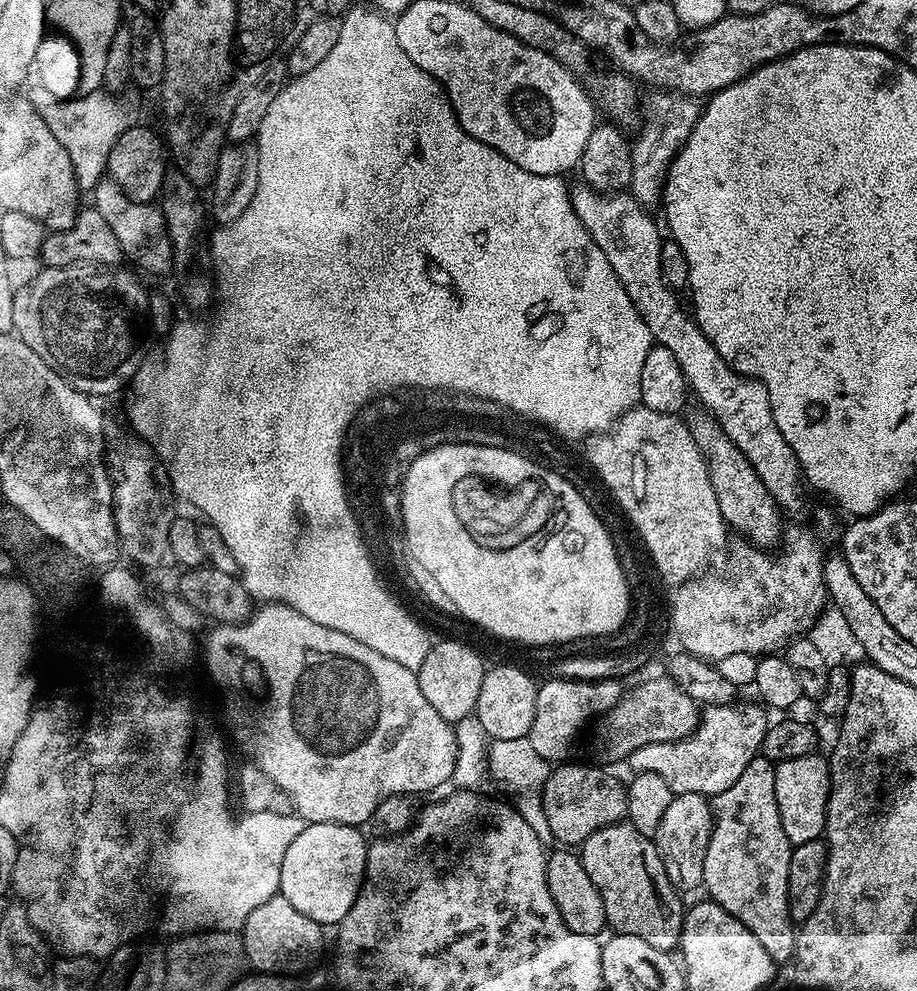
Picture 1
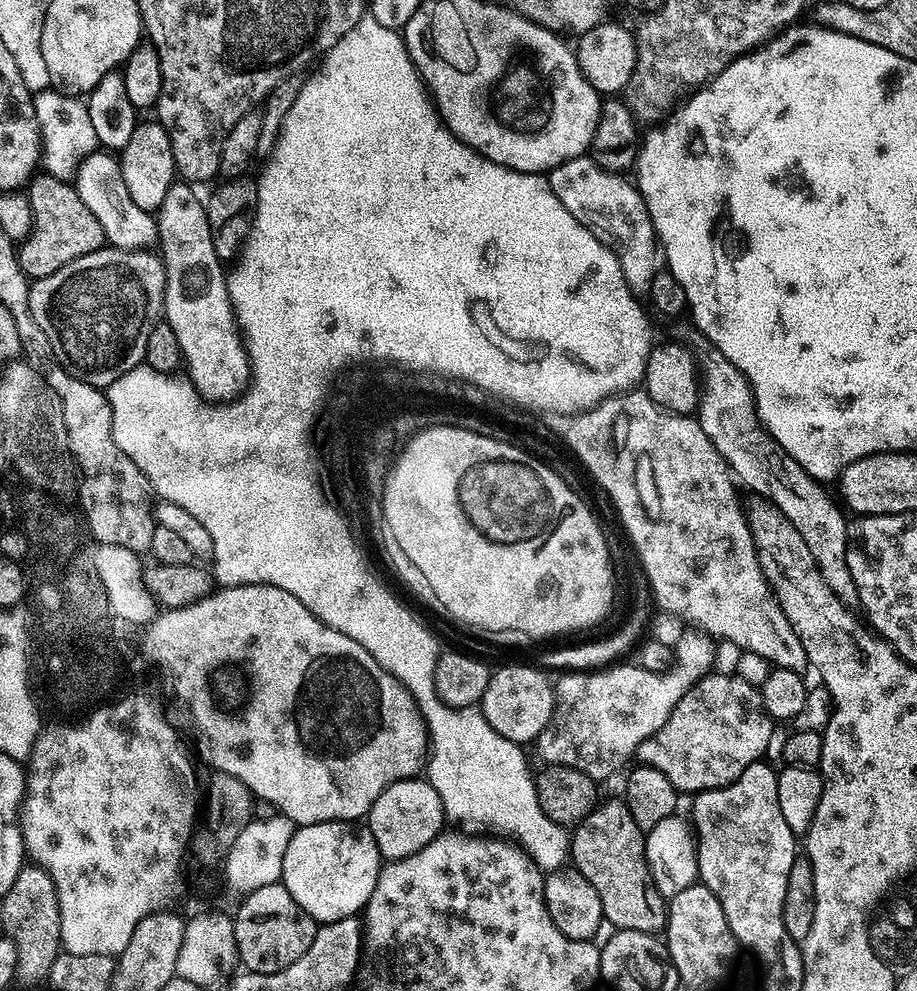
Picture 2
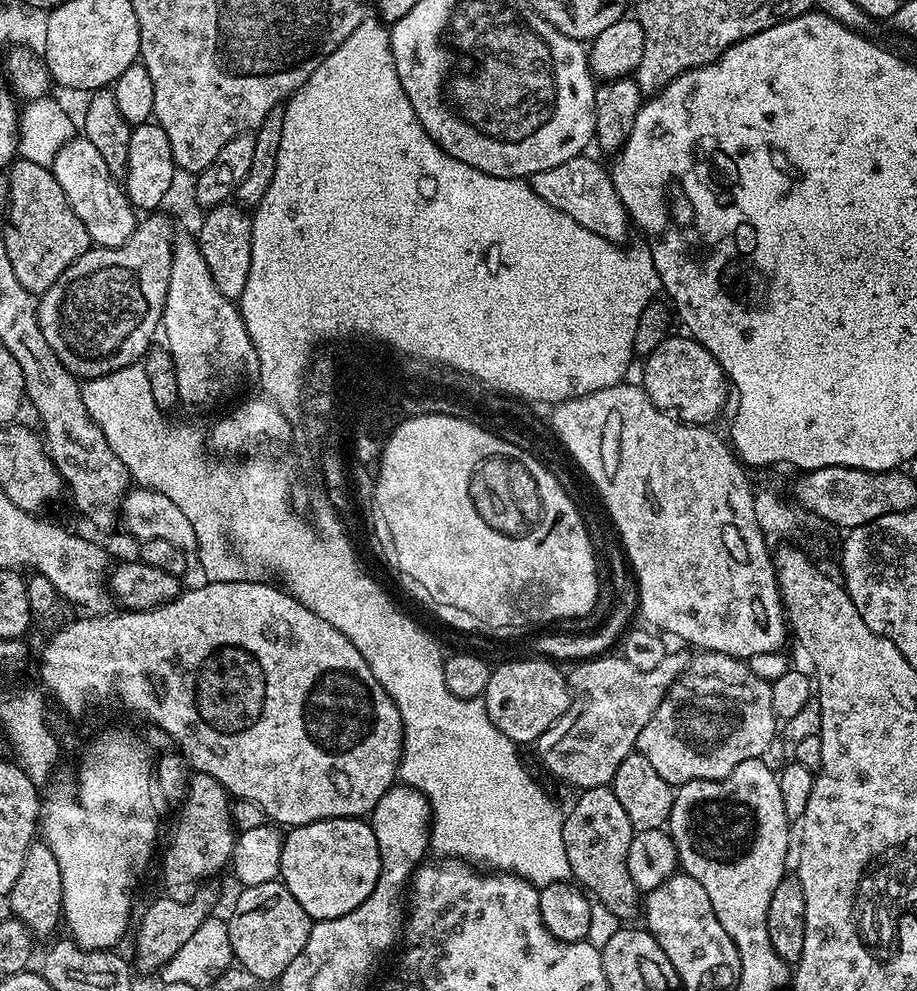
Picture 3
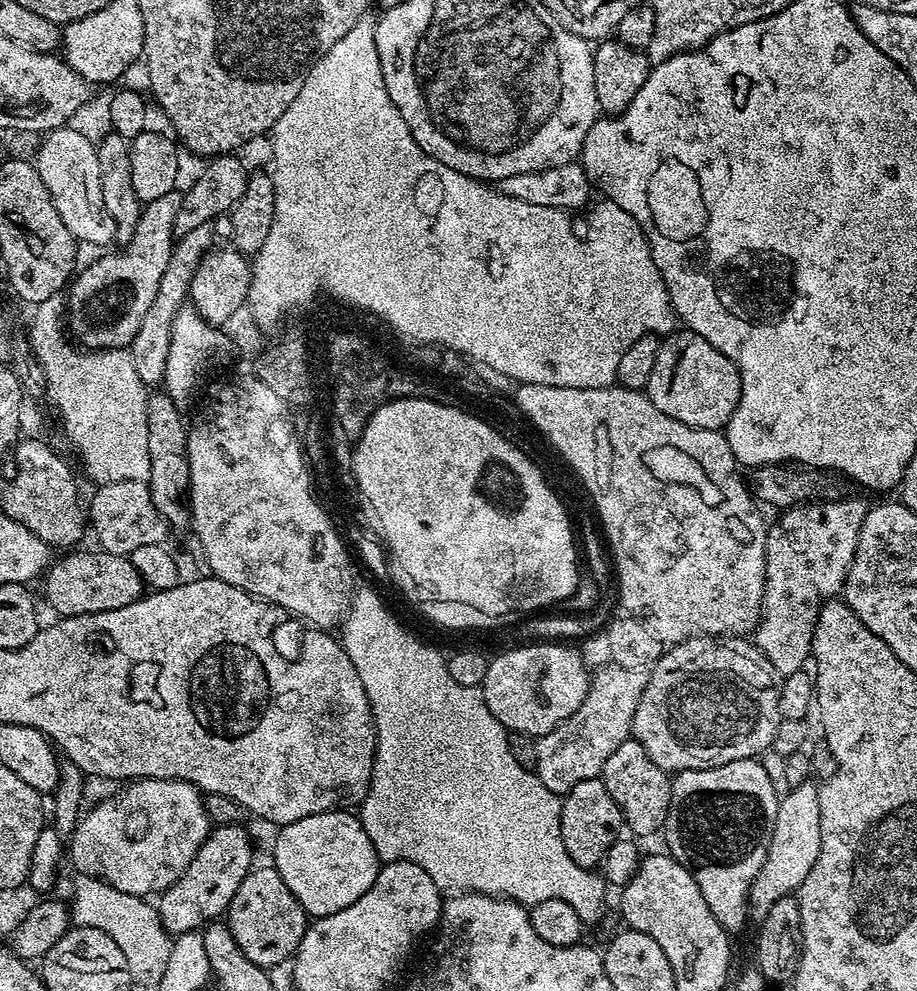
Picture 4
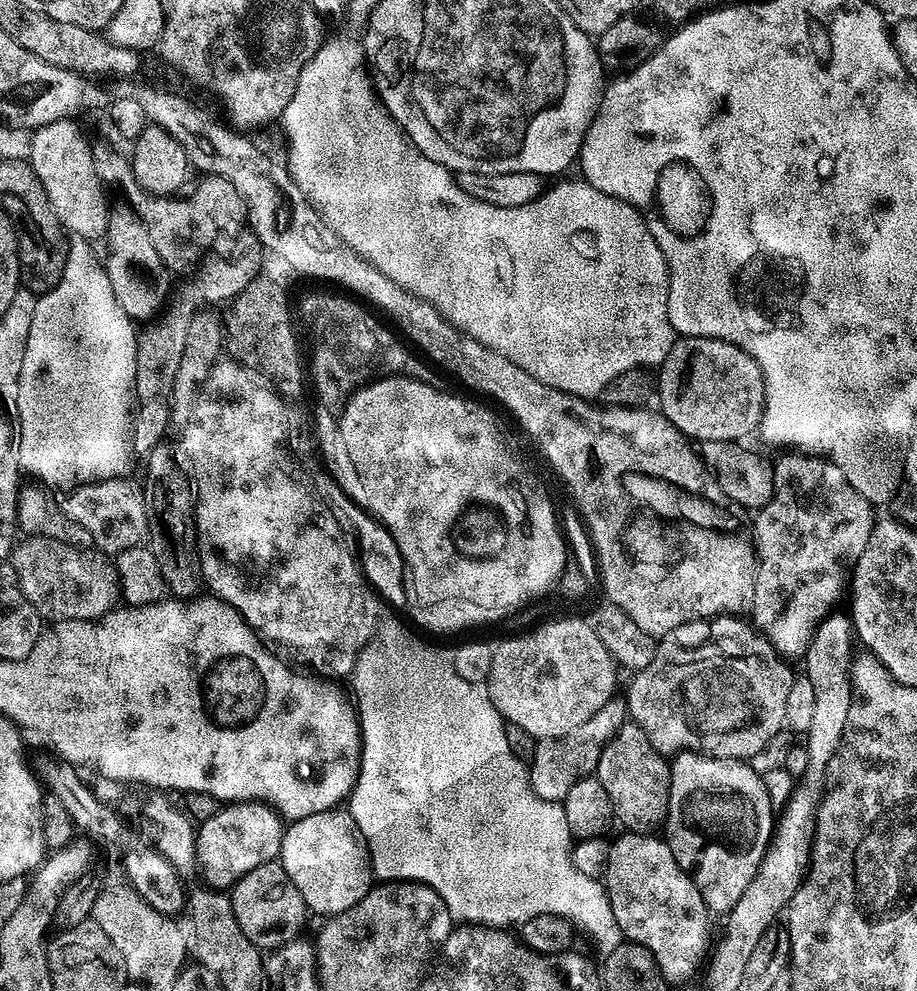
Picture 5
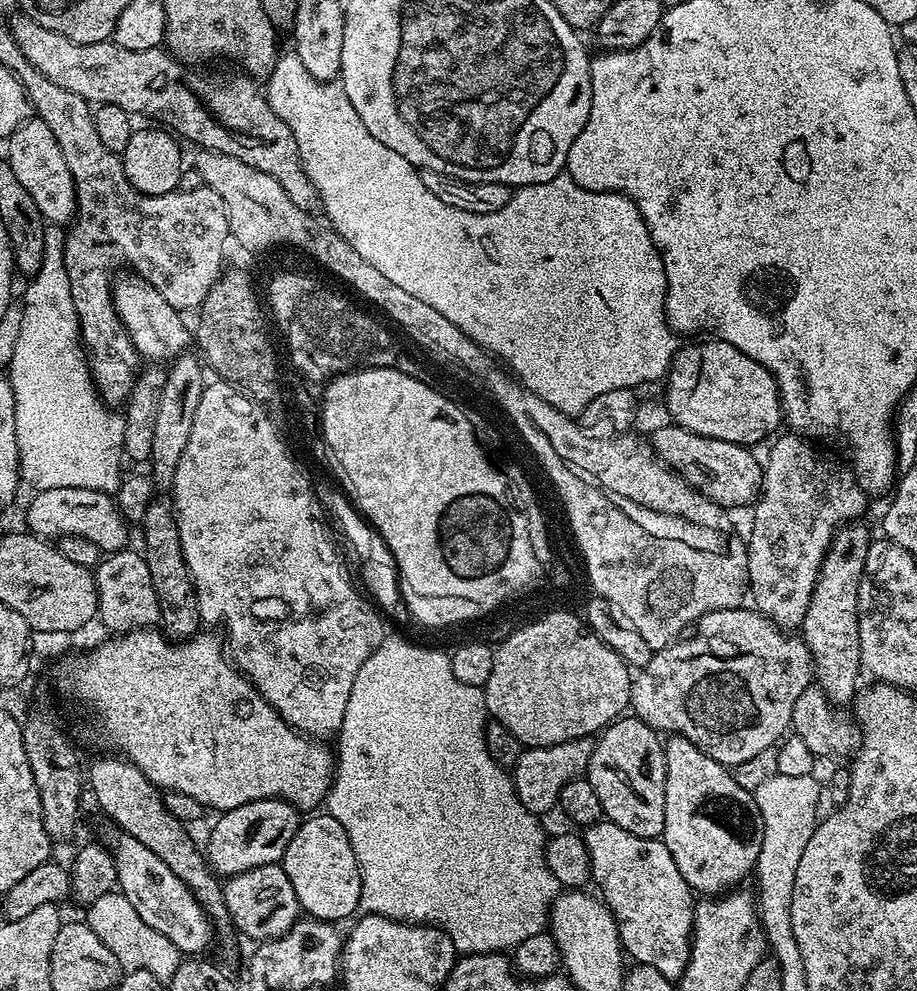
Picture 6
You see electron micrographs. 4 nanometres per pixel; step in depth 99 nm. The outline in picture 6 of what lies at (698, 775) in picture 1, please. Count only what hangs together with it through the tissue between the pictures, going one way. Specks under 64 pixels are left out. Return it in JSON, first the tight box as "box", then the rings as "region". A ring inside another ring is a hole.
{"box":[630,607,814,766],"region":[[[743,607],[732,610],[735,617],[744,616],[754,622],[752,630],[758,632],[760,640],[754,654],[738,660],[716,660],[712,656],[698,656],[694,648],[690,648],[690,638],[669,643],[667,648],[653,651],[650,662],[635,673],[630,708],[638,719],[655,728],[657,733],[684,736],[719,764],[744,766],[754,754],[773,747],[789,731],[796,699],[813,683],[814,673],[812,655],[799,635],[780,628],[772,620],[765,620],[755,610],[745,611]]]}

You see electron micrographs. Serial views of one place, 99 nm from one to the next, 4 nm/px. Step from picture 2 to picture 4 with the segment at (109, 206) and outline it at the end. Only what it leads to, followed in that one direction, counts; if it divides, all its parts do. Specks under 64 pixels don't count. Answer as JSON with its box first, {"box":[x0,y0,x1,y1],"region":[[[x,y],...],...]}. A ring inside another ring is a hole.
{"box":[34,126,116,244],"region":[[[68,126],[54,128],[39,141],[34,163],[62,222],[66,222],[66,230],[74,234],[77,242],[108,244],[116,240],[115,222],[103,205],[97,145],[90,138]]]}

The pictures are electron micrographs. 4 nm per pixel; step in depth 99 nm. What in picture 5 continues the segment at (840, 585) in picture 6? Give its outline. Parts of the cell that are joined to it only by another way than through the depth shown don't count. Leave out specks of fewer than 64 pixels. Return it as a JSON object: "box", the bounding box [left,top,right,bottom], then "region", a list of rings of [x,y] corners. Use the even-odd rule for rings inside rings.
{"box":[802,615,854,774],"region":[[[847,615],[825,616],[812,636],[810,646],[802,657],[803,675],[810,678],[812,687],[812,703],[808,716],[808,761],[816,772],[826,774],[827,760],[834,758],[840,751],[840,746],[848,724],[850,702],[852,701],[852,685],[850,681],[850,648],[854,644],[854,629]]]}

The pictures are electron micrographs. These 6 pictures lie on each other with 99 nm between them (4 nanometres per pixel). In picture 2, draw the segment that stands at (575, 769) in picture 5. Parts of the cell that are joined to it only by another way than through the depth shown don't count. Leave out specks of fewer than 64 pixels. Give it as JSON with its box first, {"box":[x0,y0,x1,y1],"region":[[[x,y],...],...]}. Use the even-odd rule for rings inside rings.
{"box":[535,630,716,782],"region":[[[688,630],[680,636],[680,641],[675,641],[675,667],[669,672],[662,674],[638,670],[635,663],[617,662],[609,667],[599,670],[574,670],[563,673],[559,679],[556,678],[553,685],[556,704],[552,714],[550,726],[545,728],[535,741],[535,748],[543,763],[553,766],[572,767],[597,782],[616,772],[629,759],[636,755],[636,748],[646,738],[650,738],[670,718],[678,699],[678,687],[697,684],[703,676],[713,671],[712,663],[716,660],[716,648],[713,637],[700,630]]]}

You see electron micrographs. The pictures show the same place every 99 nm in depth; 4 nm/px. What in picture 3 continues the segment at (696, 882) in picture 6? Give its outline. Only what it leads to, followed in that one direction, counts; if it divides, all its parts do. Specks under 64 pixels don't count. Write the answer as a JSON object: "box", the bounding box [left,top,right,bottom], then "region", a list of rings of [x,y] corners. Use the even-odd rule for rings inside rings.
{"box":[666,759,790,972],"region":[[[758,759],[738,762],[738,766],[734,766],[734,770],[730,770],[730,774],[721,780],[686,782],[675,789],[672,797],[670,818],[666,825],[668,835],[676,843],[678,864],[682,869],[683,875],[692,876],[698,882],[702,882],[702,890],[706,890],[706,894],[710,894],[710,906],[714,906],[714,914],[718,914],[718,922],[722,922],[722,926],[726,926],[726,934],[730,934],[730,938],[738,946],[738,954],[744,952],[744,956],[756,956],[756,960],[772,960],[772,964],[752,964],[752,968],[748,968],[748,972],[784,972],[785,968],[789,966],[780,959],[780,955],[774,950],[768,933],[770,898],[774,894],[778,882],[783,880],[786,875],[784,863],[788,860],[788,824],[790,824],[790,818],[786,815],[786,806],[782,806],[782,790],[778,790],[779,781],[779,775],[772,772],[764,762]]]}

